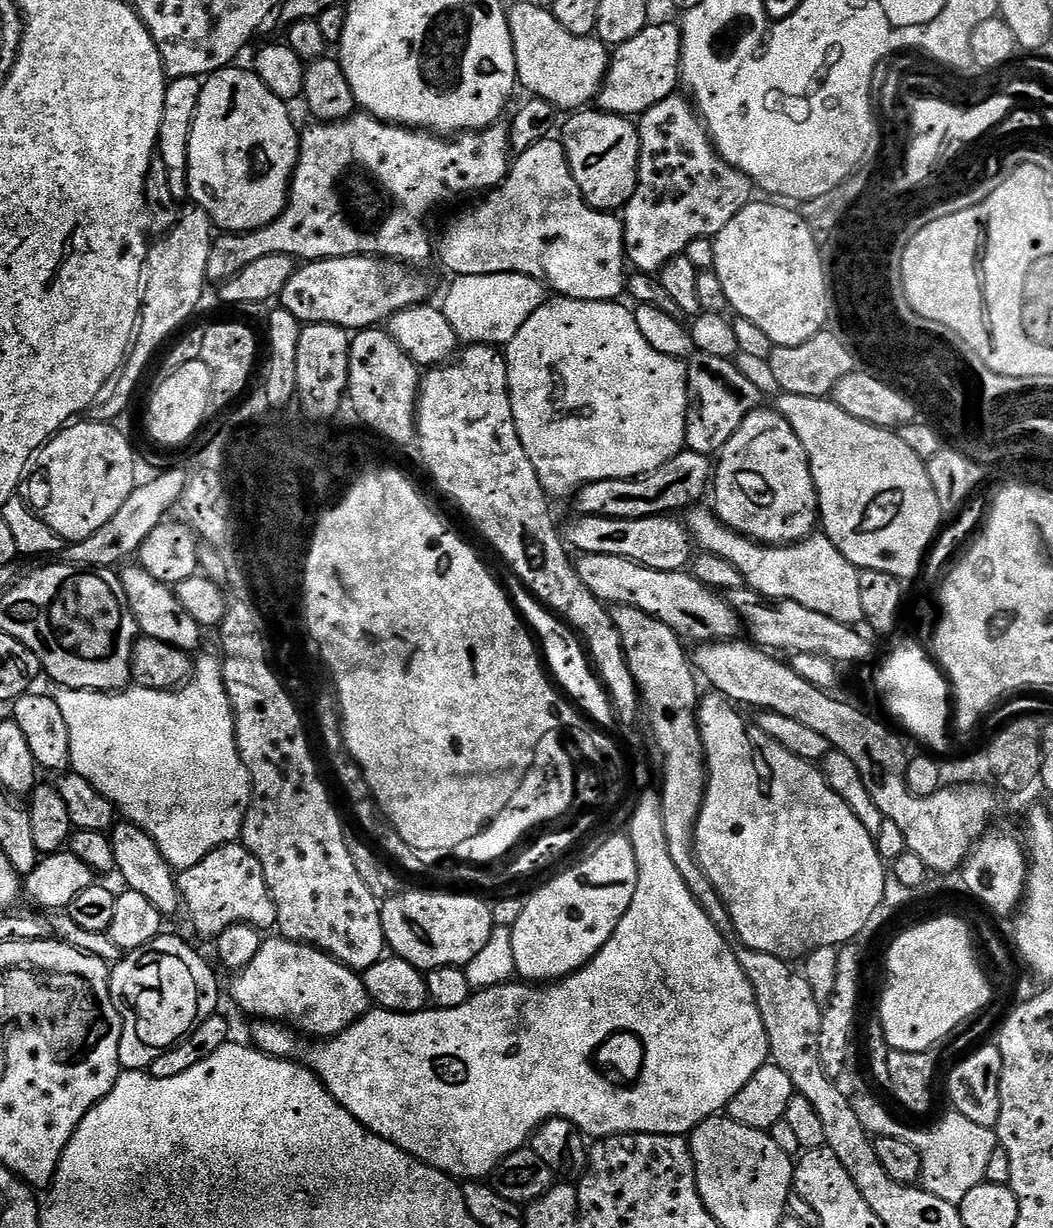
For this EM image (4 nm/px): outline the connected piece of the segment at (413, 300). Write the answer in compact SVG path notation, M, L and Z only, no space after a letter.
M339 256L338 258L330 258L329 260L314 260L311 262L304 262L297 267L296 272L290 277L290 279L286 282L286 286L282 291L280 291L280 295L278 297L279 307L284 308L290 314L294 314L294 318L298 318L300 320L301 325L305 324L337 324L340 328L346 328L349 330L363 330L365 328L370 328L373 326L383 325L387 320L391 318L394 314L398 314L402 310L406 310L410 306L414 306L415 304L425 303L429 299L428 296L432 292L432 284L427 280L424 276L419 276L416 272L407 272L407 267L404 266L396 266L400 268L392 269L384 269L379 259L375 256Z

